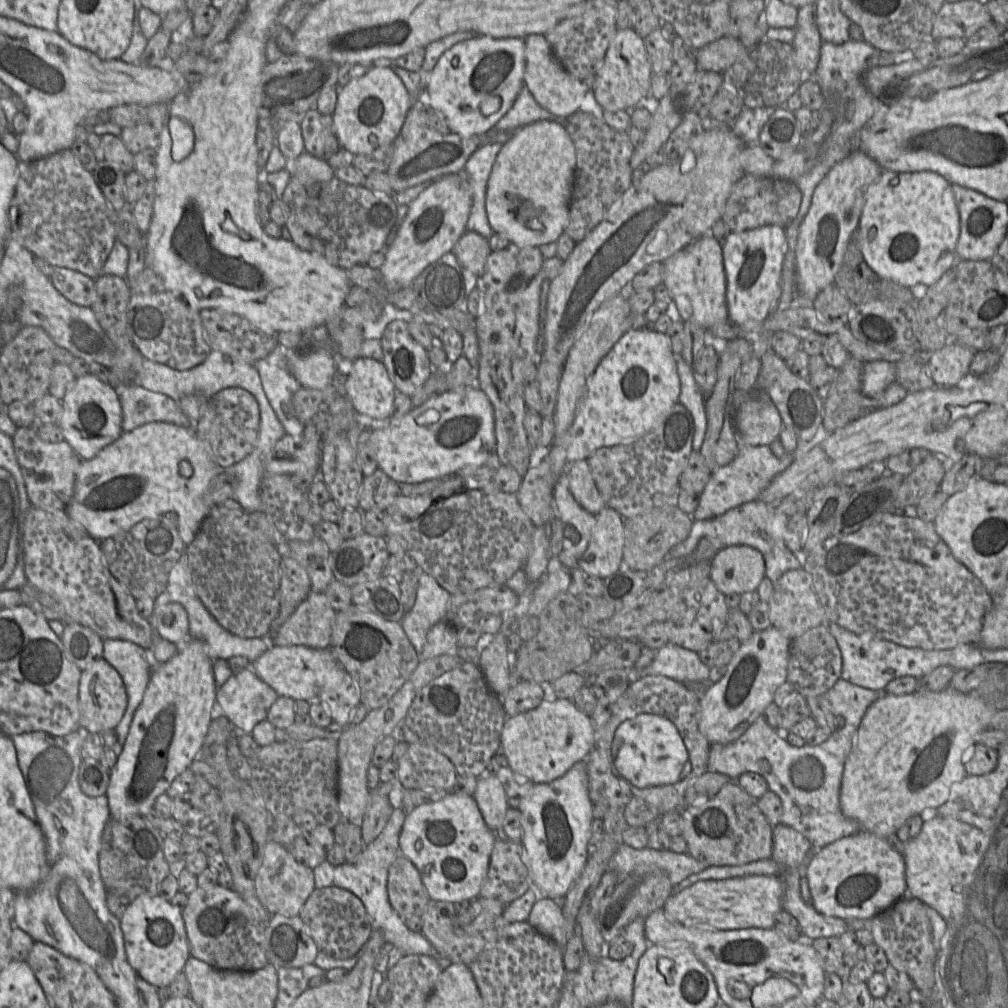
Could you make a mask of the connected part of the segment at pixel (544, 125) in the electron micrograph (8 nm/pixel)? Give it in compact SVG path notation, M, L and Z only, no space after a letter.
M540 120L519 128L503 144L488 180L486 214L492 230L518 246L557 242L569 220L575 171L575 147L561 121Z

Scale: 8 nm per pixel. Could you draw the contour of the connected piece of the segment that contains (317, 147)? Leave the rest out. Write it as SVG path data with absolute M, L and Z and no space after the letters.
M312 108L306 112L300 126L305 151L323 158L327 140L335 135L332 115L324 115Z

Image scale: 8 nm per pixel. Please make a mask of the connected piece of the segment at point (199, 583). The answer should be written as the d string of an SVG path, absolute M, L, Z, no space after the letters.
M235 499L213 505L193 541L186 545L195 592L215 620L241 638L262 638L271 633L271 624L280 609L280 557L276 546L251 525L249 513Z

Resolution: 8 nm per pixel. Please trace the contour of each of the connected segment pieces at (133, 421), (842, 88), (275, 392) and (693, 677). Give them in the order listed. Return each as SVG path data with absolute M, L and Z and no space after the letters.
M118 386L115 391L122 406L123 432L151 422L166 422L185 428L193 426L178 402L167 395L140 386Z
M849 40L840 45L830 42L822 43L819 64L812 79L823 90L825 102L828 94L838 94L843 99L844 110L835 119L828 137L819 148L817 156L814 159L810 159L810 169L795 181L802 195L800 208L795 221L803 221L809 211L812 195L818 183L836 163L844 159L856 148L856 136L859 130L866 125L881 107L885 107L866 88L863 82L864 73L873 66L897 63L898 59L899 57L897 55L879 51L865 41Z
M277 346L268 356L258 360L255 367L266 397L286 434L303 435L305 425L299 420L293 407L293 395L301 385L289 370L286 350Z
M668 642L658 649L652 662L638 671L638 678L663 675L685 683L706 683L710 668L699 658L698 653Z

